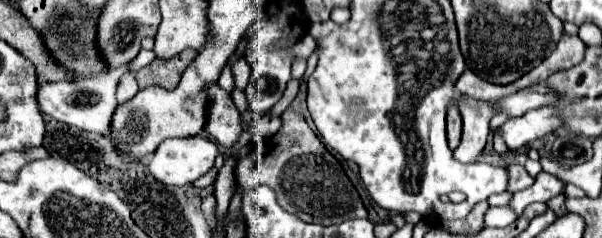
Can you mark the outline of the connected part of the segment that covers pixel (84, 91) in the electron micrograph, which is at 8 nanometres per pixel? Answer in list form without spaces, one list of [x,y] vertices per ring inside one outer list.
[[[140,50],[140,54],[128,64],[128,66],[120,66],[116,70],[108,70],[106,74],[98,74],[94,78],[78,78],[78,80],[62,80],[62,82],[40,82],[38,88],[38,106],[42,114],[48,114],[60,122],[66,122],[70,126],[78,126],[86,132],[94,132],[94,134],[102,134],[110,138],[110,118],[114,116],[116,110],[116,88],[120,78],[126,72],[138,72],[140,68],[148,66],[154,60],[154,52],[146,52]]]

